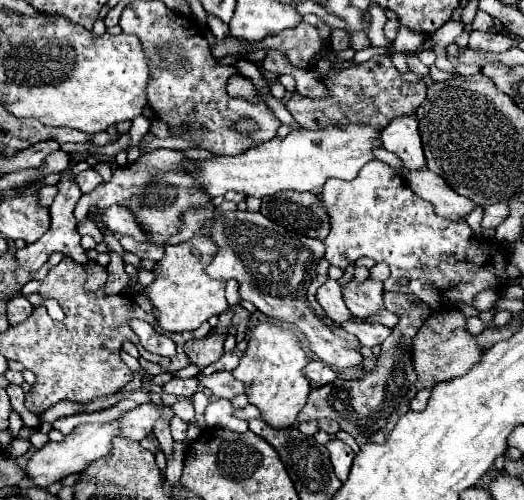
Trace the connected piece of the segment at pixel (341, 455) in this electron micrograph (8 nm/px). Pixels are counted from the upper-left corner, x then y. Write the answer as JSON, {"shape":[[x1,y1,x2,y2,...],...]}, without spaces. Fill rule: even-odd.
{"shape":[[331,440,329,444,327,444,327,450,329,450,329,454,331,454,331,464,333,464,333,468,335,468,335,474,337,474,337,478,341,480,341,482,345,482,347,480,347,474,349,474,349,470,351,470,351,464,353,464,353,450,345,444,345,442,341,442,341,440]]}

